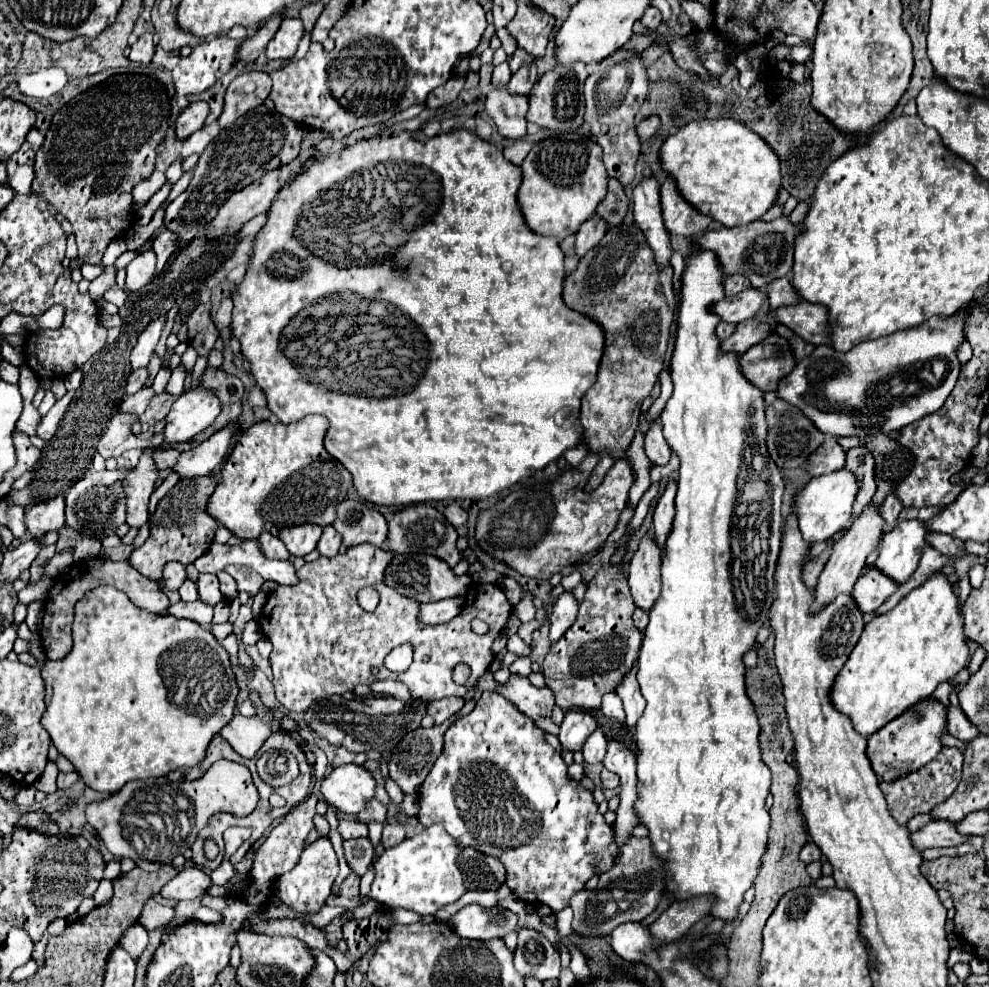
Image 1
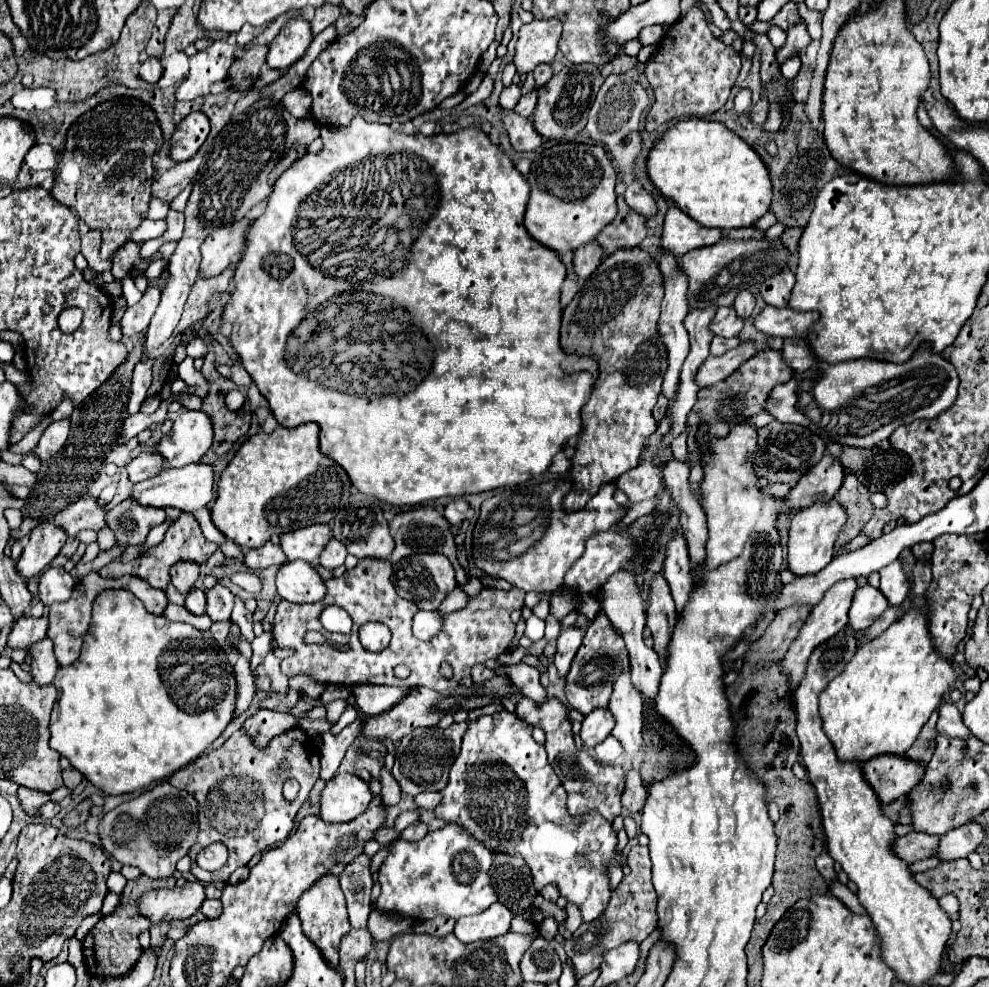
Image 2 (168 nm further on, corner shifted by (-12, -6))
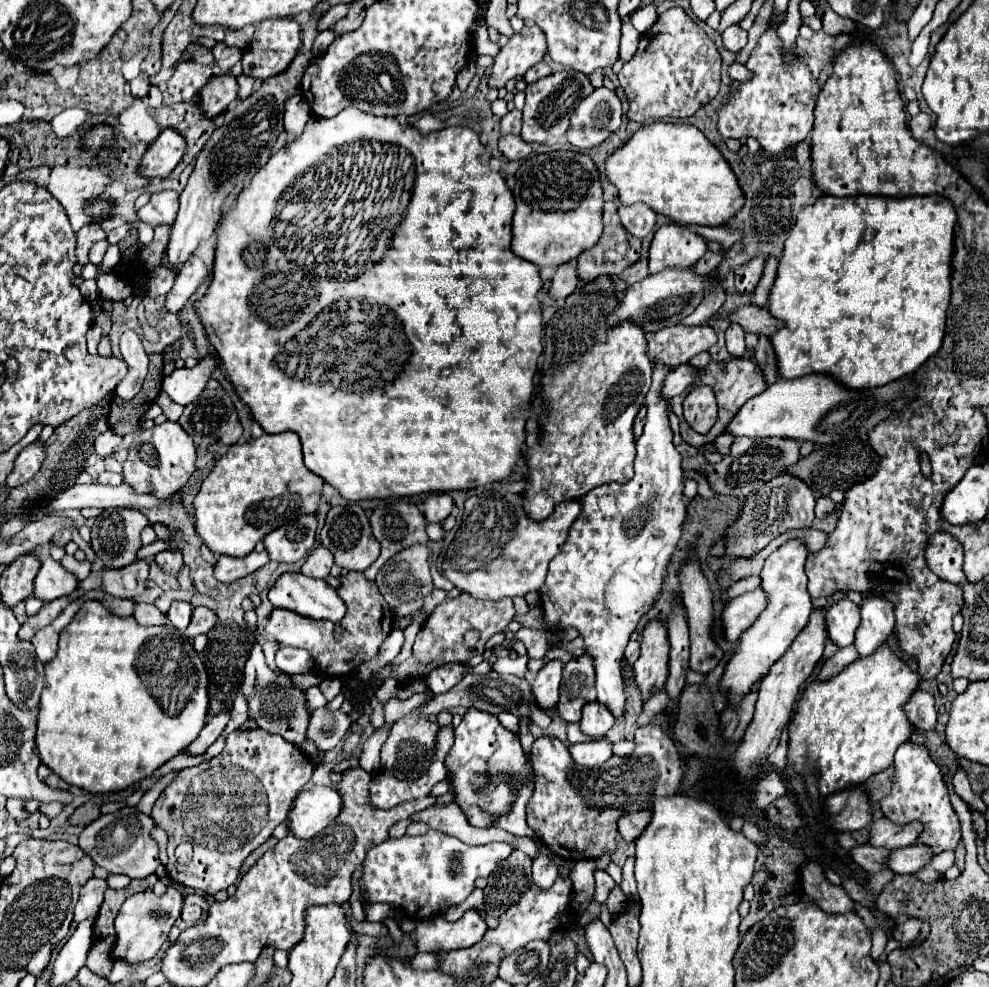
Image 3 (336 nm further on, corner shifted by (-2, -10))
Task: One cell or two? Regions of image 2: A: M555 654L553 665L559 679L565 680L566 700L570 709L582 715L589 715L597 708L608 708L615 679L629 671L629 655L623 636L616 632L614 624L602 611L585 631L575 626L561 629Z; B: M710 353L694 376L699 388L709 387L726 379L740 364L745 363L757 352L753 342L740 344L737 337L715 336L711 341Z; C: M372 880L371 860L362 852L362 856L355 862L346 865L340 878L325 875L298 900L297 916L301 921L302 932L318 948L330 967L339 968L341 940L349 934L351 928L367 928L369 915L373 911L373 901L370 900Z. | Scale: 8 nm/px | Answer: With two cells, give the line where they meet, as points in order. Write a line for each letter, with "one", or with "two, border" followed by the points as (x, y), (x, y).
A: two, border (584, 631), (575, 655), (565, 679)
B: two, border (740, 344), (719, 355), (711, 354)
C: two, border (339, 878), (338, 885), (344, 897), (346, 913), (351, 927)

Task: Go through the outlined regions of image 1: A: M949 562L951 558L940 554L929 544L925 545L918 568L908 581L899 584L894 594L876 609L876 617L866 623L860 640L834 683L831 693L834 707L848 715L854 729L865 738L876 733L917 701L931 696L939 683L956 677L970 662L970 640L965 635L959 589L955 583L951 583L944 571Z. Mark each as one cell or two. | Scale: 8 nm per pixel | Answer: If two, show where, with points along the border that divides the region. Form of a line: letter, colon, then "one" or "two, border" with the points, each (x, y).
A: two, border (943, 570), (932, 572), (891, 609), (877, 615)

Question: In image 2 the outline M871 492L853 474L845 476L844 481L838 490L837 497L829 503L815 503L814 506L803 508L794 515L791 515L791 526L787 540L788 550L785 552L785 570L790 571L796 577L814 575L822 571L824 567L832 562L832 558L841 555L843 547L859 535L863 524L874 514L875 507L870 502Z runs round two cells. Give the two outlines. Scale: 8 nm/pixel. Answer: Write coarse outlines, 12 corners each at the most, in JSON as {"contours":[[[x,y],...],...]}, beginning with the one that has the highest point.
{"contours":[[[853,474],[845,476],[836,500],[846,510],[835,556],[859,535],[874,514],[871,492]],[[836,498],[791,515],[785,570],[822,571],[846,510]]]}

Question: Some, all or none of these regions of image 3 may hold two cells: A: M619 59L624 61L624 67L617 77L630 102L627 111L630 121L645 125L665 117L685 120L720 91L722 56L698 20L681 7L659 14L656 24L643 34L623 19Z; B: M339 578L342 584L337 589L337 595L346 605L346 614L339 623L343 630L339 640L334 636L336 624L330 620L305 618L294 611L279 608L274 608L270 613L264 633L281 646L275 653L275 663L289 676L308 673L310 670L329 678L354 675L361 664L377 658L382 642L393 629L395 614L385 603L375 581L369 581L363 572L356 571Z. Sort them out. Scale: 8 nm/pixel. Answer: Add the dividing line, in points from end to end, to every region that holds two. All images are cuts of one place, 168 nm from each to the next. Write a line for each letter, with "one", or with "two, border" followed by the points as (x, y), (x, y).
A: two, border (641, 34), (637, 49), (624, 62)
B: two, border (281, 646), (302, 648), (308, 654), (311, 669)

